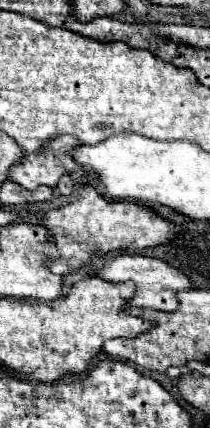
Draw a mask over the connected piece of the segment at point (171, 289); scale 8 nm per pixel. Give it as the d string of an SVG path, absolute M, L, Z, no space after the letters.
M118 255L110 263L104 265L104 269L98 273L106 281L134 281L136 285L136 297L130 301L130 305L136 307L152 307L158 311L174 311L178 309L178 291L188 291L192 289L192 281L188 275L178 271L176 267L170 267L166 261L156 259L156 257L146 257L146 255Z

